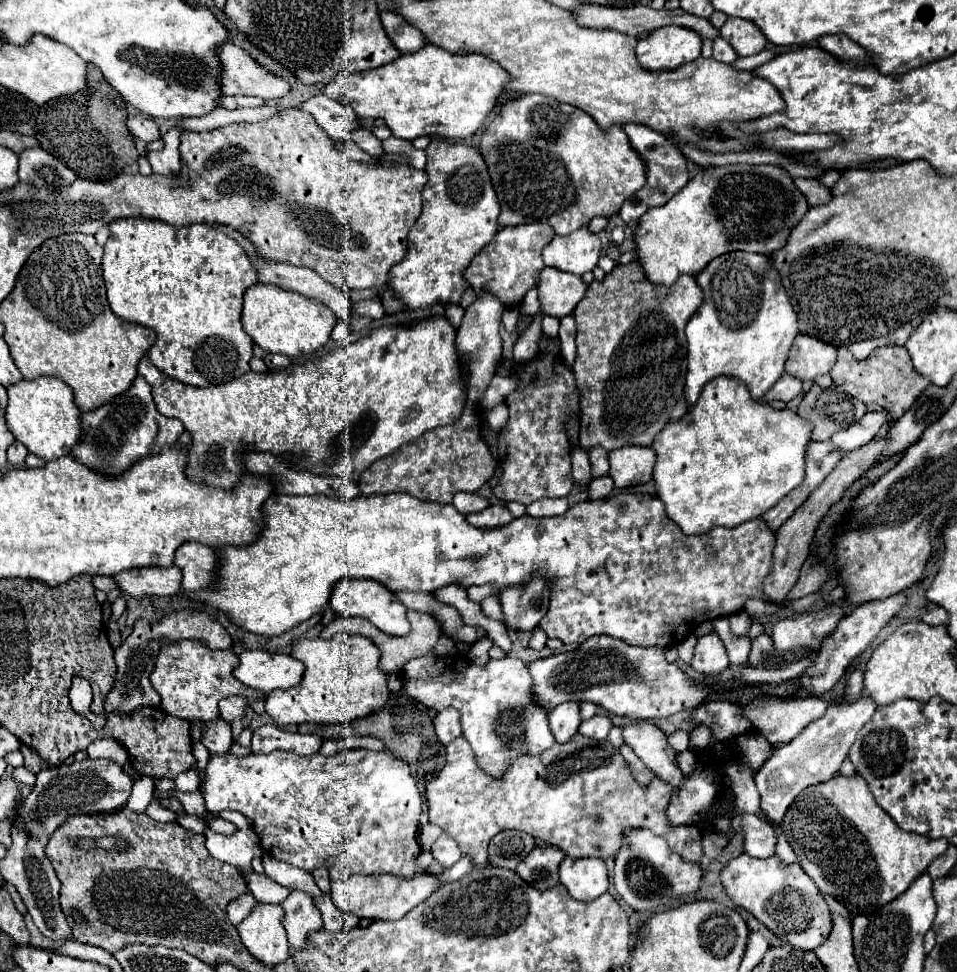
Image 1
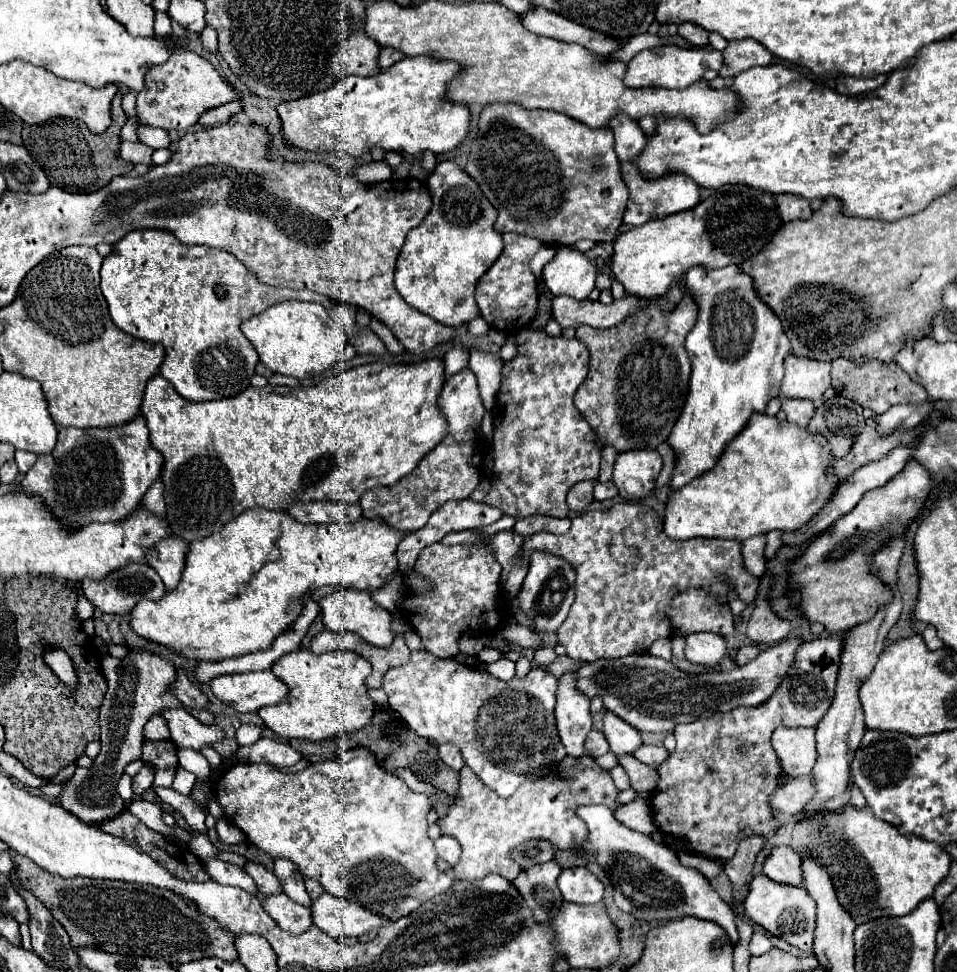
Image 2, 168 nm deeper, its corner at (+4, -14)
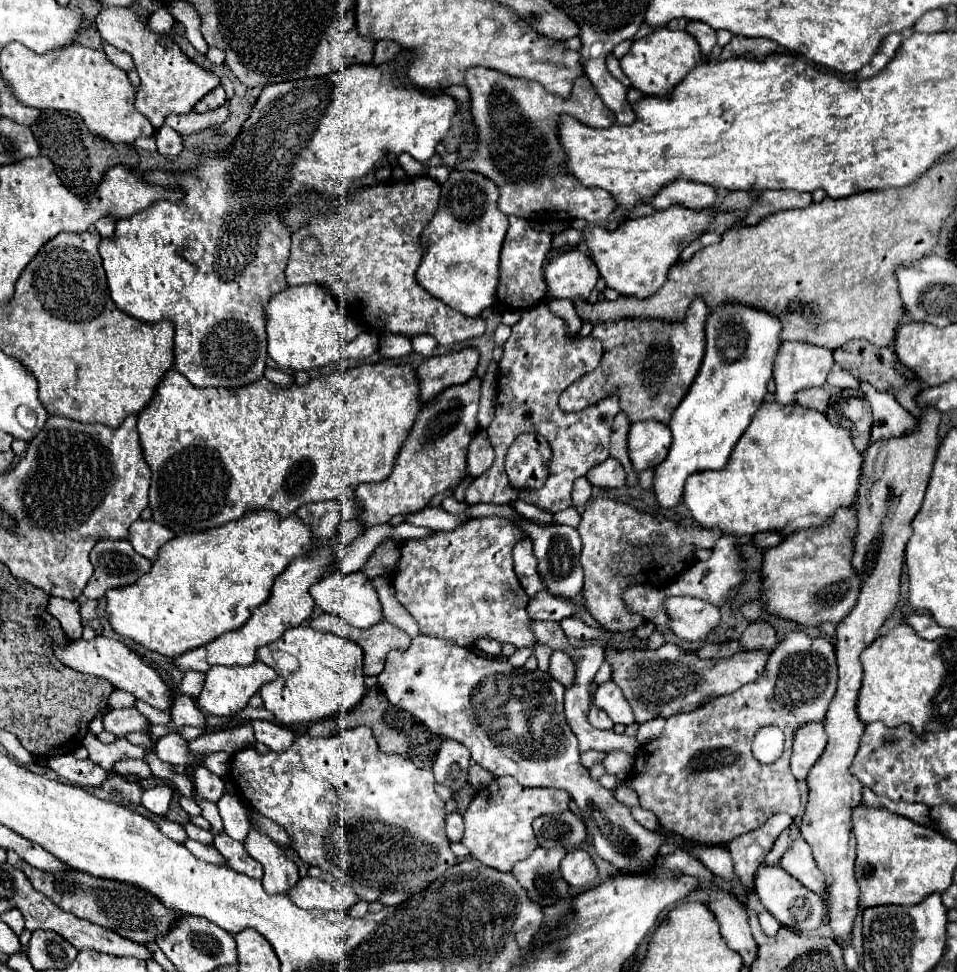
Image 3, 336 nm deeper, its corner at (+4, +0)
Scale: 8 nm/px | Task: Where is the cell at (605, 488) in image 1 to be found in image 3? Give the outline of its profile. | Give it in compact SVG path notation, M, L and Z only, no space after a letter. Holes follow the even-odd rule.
M608 458L606 462L594 466L586 474L586 478L590 480L590 484L600 486L600 488L622 488L624 480L626 480L626 474L624 474L624 468L620 466L618 460Z

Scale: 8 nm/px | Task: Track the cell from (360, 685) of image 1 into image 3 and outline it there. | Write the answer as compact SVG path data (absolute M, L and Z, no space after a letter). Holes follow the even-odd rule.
M294 626L286 628L286 634L282 634L278 640L264 644L256 650L256 658L276 670L276 680L266 682L260 688L260 696L264 702L264 708L276 716L278 722L284 724L308 724L318 722L330 716L336 716L340 712L352 710L362 696L366 694L364 686L364 674L362 674L362 648L354 644L352 640L340 638L330 632L316 632L310 626Z

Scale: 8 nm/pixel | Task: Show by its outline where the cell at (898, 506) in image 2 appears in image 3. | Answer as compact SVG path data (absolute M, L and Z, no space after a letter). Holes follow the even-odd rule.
M854 508L836 512L830 526L818 530L800 530L784 538L778 546L764 552L762 562L762 608L784 620L802 626L820 626L822 622L842 622L856 604L860 582L850 566L854 544Z

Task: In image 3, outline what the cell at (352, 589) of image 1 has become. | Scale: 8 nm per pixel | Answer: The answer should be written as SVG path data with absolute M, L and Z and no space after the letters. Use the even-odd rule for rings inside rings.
M352 572L352 574L330 574L324 576L320 582L316 582L310 588L310 594L314 598L314 604L326 612L326 614L336 614L342 620L346 620L350 626L356 628L370 628L382 620L382 606L378 600L378 594L374 590L372 580L362 572Z

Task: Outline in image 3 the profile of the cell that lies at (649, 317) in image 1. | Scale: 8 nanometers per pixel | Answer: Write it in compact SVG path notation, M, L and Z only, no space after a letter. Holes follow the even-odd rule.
M696 298L690 304L684 322L664 324L656 320L618 320L594 326L592 336L606 346L606 356L598 370L582 376L562 394L572 396L568 402L570 410L582 410L602 400L606 394L618 394L620 408L632 422L658 420L668 424L672 410L682 402L700 370L706 352L704 326L708 312L706 302Z

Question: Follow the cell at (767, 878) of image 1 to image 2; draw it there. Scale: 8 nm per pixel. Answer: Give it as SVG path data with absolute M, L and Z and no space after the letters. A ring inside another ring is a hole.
M758 874L752 878L748 896L744 898L742 906L744 906L744 916L752 920L754 924L762 926L772 936L778 936L780 940L796 946L802 952L812 950L812 934L816 926L816 904L804 888L790 886L790 884L778 884L770 880L768 876Z

